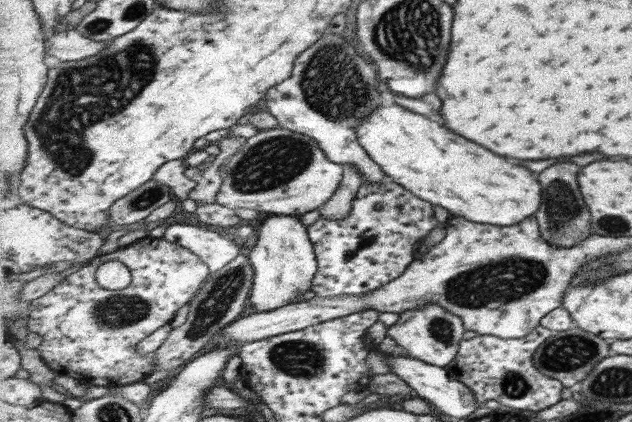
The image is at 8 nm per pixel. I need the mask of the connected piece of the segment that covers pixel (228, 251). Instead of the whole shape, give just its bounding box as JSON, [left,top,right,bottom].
[161,223,243,278]

